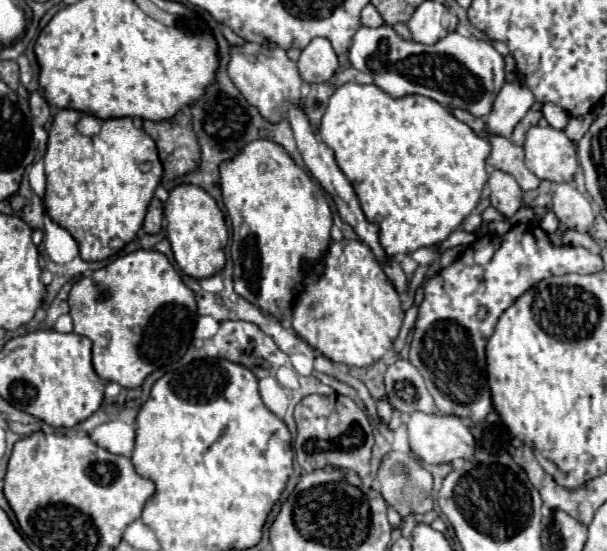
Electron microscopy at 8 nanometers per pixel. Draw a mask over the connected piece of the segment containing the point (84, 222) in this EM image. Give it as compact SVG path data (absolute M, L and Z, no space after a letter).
M59 110L53 118L49 140L47 140L47 152L43 156L45 162L45 176L47 176L47 188L43 196L43 204L51 220L71 232L75 240L79 242L79 256L83 260L95 262L105 260L115 250L109 246L113 238L123 240L129 244L135 234L143 226L143 218L147 212L147 206L153 198L153 192L161 180L163 168L157 156L155 142L145 134L145 130L135 128L131 118L111 118L101 122L101 132L97 136L83 136L77 130L81 114L77 110Z

